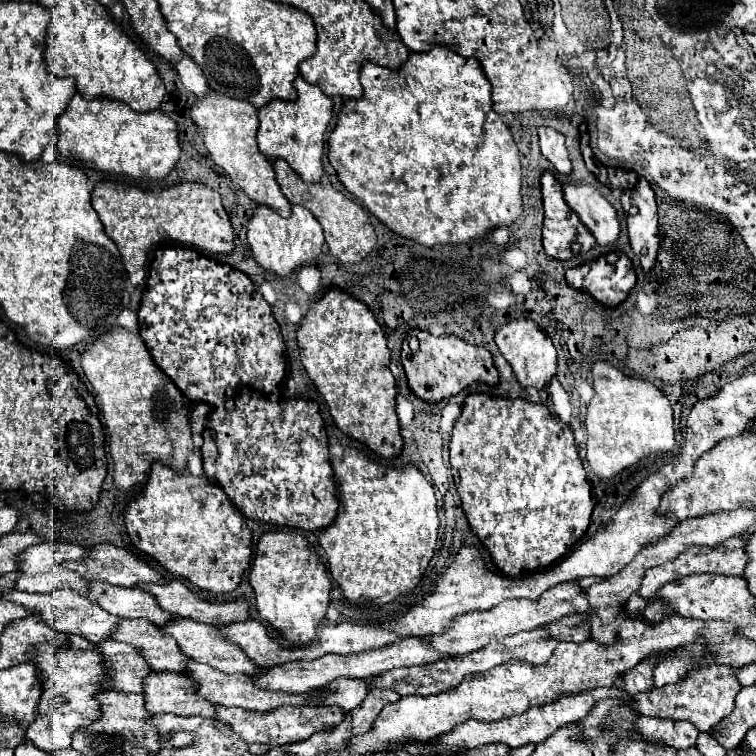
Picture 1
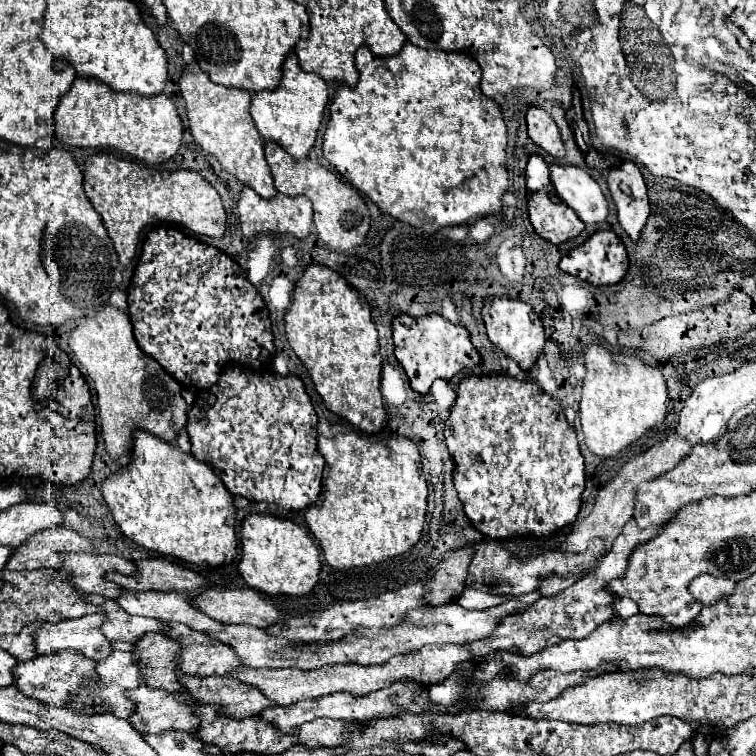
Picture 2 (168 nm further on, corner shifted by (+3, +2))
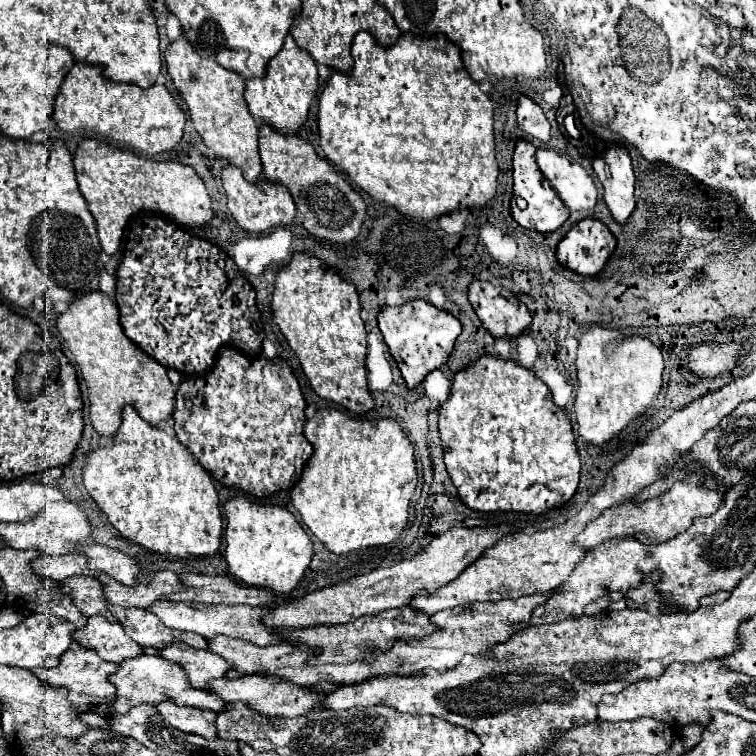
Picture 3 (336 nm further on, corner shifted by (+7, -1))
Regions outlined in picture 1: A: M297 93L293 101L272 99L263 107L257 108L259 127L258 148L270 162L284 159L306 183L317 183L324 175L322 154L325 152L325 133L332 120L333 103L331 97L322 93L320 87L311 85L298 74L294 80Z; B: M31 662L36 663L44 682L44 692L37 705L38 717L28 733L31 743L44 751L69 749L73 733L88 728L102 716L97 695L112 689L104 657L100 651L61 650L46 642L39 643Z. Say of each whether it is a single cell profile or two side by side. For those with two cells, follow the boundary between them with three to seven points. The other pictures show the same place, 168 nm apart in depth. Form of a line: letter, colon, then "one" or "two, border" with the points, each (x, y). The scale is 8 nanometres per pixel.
A: one
B: one

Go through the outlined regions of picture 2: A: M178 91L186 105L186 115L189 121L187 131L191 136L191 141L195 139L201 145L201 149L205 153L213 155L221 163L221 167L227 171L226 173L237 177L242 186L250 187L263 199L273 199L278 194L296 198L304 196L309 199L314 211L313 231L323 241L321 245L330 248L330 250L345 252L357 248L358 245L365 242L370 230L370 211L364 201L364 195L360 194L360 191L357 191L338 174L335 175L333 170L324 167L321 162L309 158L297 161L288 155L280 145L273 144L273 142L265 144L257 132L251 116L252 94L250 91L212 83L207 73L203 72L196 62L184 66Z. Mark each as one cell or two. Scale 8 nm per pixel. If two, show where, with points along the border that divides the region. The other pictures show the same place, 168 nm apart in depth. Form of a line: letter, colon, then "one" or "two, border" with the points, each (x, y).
A: two, border (266, 144), (263, 150), (264, 159), (268, 164), (274, 189), (278, 193)

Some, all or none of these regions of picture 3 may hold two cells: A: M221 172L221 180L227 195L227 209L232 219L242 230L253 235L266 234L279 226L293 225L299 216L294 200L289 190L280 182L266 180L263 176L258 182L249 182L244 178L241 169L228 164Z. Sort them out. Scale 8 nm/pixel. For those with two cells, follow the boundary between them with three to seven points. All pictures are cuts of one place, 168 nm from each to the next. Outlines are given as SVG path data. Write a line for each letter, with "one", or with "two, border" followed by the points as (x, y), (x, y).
A: one

